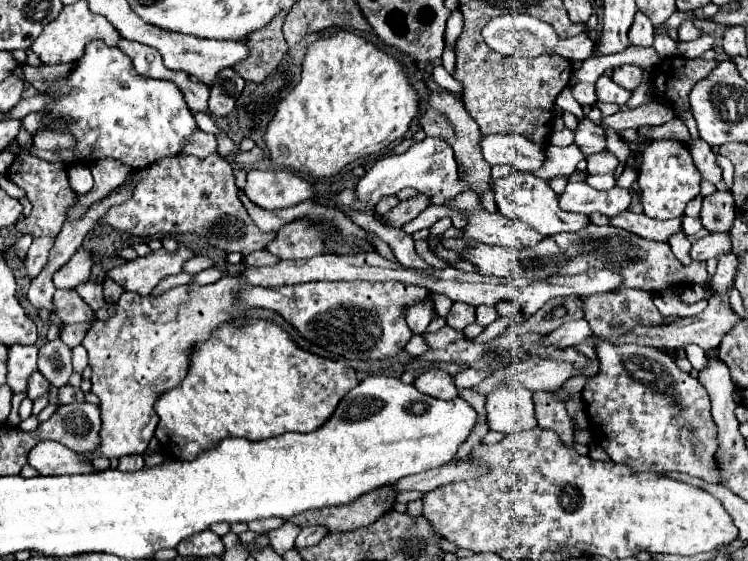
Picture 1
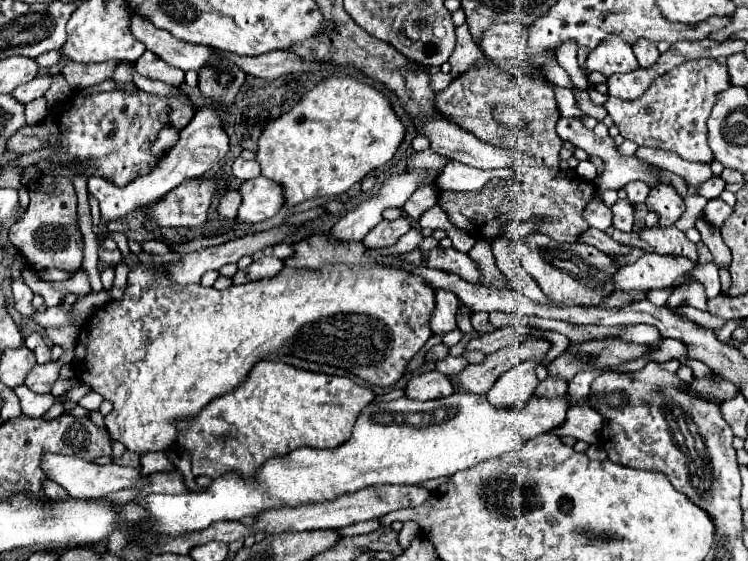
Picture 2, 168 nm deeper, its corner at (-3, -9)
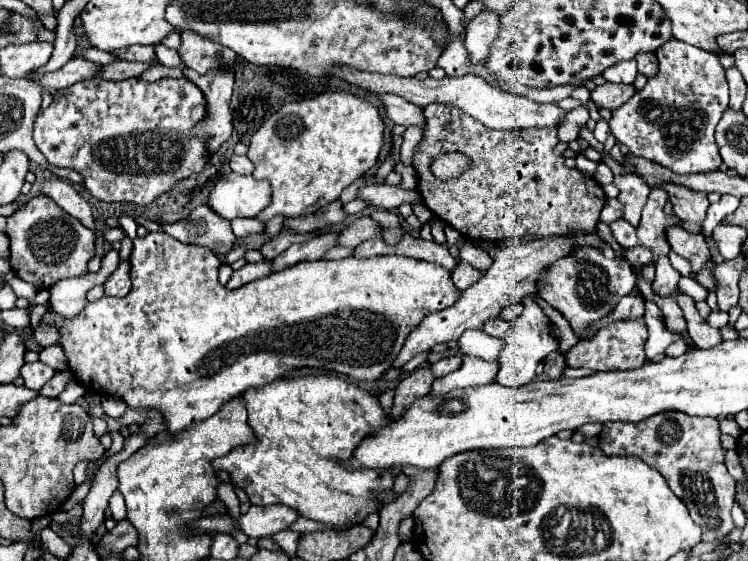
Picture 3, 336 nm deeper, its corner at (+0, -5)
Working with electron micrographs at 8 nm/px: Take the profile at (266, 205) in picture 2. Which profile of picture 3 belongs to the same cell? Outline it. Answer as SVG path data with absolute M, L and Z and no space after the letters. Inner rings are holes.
M228 173L214 185L214 195L208 195L208 207L220 217L232 221L236 217L256 217L270 203L272 187L268 181L258 181L252 175Z

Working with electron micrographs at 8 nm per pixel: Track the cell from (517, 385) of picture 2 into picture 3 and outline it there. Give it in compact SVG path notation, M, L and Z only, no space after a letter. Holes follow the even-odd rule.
M526 297L524 303L524 311L518 317L518 321L512 325L512 329L506 333L504 337L504 349L500 353L500 371L496 381L506 385L506 387L522 387L526 383L530 383L536 375L536 365L550 355L552 351L558 349L558 335L554 333L554 325L550 323L550 319L544 315L542 307L538 305L536 297Z

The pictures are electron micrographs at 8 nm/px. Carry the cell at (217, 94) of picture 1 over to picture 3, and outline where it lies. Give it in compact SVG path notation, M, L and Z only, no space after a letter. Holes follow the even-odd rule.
M190 29L180 31L180 37L182 37L182 43L178 47L178 55L186 67L198 73L206 73L208 69L214 69L224 61L228 65L234 65L236 53L232 49L226 49L224 45L218 45L210 39L204 39Z

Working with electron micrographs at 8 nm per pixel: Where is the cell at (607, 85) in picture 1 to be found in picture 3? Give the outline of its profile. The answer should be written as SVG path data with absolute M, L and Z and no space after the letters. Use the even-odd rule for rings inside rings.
M678 39L666 41L656 51L656 57L660 63L658 77L648 79L642 91L634 93L630 101L626 101L622 107L614 111L610 119L612 135L618 143L626 145L632 155L654 161L666 169L672 169L674 173L694 175L716 171L722 165L722 159L718 155L718 147L714 141L714 129L728 107L728 81L726 71L720 65L720 59L702 49L694 49L692 45L686 45Z

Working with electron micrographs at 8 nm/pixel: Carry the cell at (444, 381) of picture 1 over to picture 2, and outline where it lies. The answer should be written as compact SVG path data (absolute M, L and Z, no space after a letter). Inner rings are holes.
M427 371L427 373L415 375L405 387L405 395L409 395L411 399L421 399L421 401L449 397L449 393L453 393L453 385L449 377L439 371Z

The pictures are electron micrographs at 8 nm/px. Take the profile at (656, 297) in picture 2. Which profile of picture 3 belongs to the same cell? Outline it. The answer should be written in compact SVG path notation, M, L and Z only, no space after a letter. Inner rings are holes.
M682 277L678 281L678 291L692 297L694 301L704 301L706 295L708 295L708 291L700 283L696 283L692 277Z

